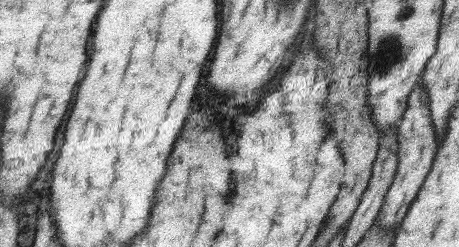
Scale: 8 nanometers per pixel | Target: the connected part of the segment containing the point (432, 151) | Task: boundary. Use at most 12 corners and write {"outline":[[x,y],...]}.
{"outline":[[419,81],[396,125],[398,168],[377,223],[397,231],[439,141]]}

